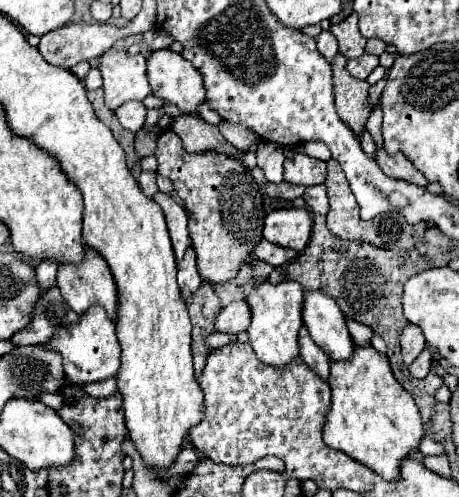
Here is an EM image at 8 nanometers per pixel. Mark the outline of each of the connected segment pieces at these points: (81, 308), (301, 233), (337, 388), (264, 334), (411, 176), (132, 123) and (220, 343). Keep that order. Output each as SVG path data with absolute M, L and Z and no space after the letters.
M90 247L84 249L84 259L78 265L72 263L58 263L58 275L56 275L56 287L60 289L64 301L70 305L70 309L74 309L78 315L82 315L90 305L102 305L110 319L116 321L116 283L114 277L104 261L104 257L98 251L92 251Z
M276 209L264 217L264 239L274 245L302 251L312 233L312 217L308 209Z
M354 345L352 359L330 359L328 385L332 389L332 403L322 427L324 443L374 469L386 481L398 479L400 463L408 457L410 449L418 447L424 427L412 395L392 375L388 357L372 345Z
M250 279L242 285L244 301L250 307L252 321L248 325L250 345L262 363L282 367L296 359L298 353L298 331L302 327L302 287L296 281L282 281L272 285L268 279Z
M376 145L376 157L374 157L374 161L378 163L378 167L388 177L404 179L404 181L410 181L410 183L420 185L420 187L426 187L428 185L426 177L404 155L388 155L380 145Z
M124 103L124 107L118 107L116 117L120 121L120 125L132 133L136 133L138 129L142 129L144 121L146 121L146 107L142 103Z
M212 333L212 335L208 335L208 339L206 339L206 343L208 343L208 347L212 347L212 349L216 349L216 347L224 347L226 343L234 343L236 341L236 337L234 335L226 335L226 333Z

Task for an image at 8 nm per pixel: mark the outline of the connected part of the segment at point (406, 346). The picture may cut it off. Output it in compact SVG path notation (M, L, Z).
M408 323L400 333L400 345L402 345L404 363L410 365L420 355L420 351L426 347L426 339L424 339L422 331L416 325Z

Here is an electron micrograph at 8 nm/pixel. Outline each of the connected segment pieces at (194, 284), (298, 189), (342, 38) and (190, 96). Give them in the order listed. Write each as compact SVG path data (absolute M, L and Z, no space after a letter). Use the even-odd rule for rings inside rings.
M190 245L188 251L184 253L184 259L178 263L178 287L184 299L188 299L200 285L202 285L202 277L196 267L196 253Z
M282 181L282 183L266 183L264 191L268 197L280 197L280 199L286 199L286 201L292 201L296 197L302 197L306 187L304 185L296 185L288 183L288 181Z
M352 13L350 17L346 17L342 23L332 25L330 33L338 39L340 43L340 53L350 57L360 57L364 55L364 47L366 47L366 39L360 35L358 31L358 15Z
M158 49L148 59L148 79L152 93L166 103L174 103L182 113L196 113L204 103L206 91L200 73L192 63L184 61L180 53L170 49Z

